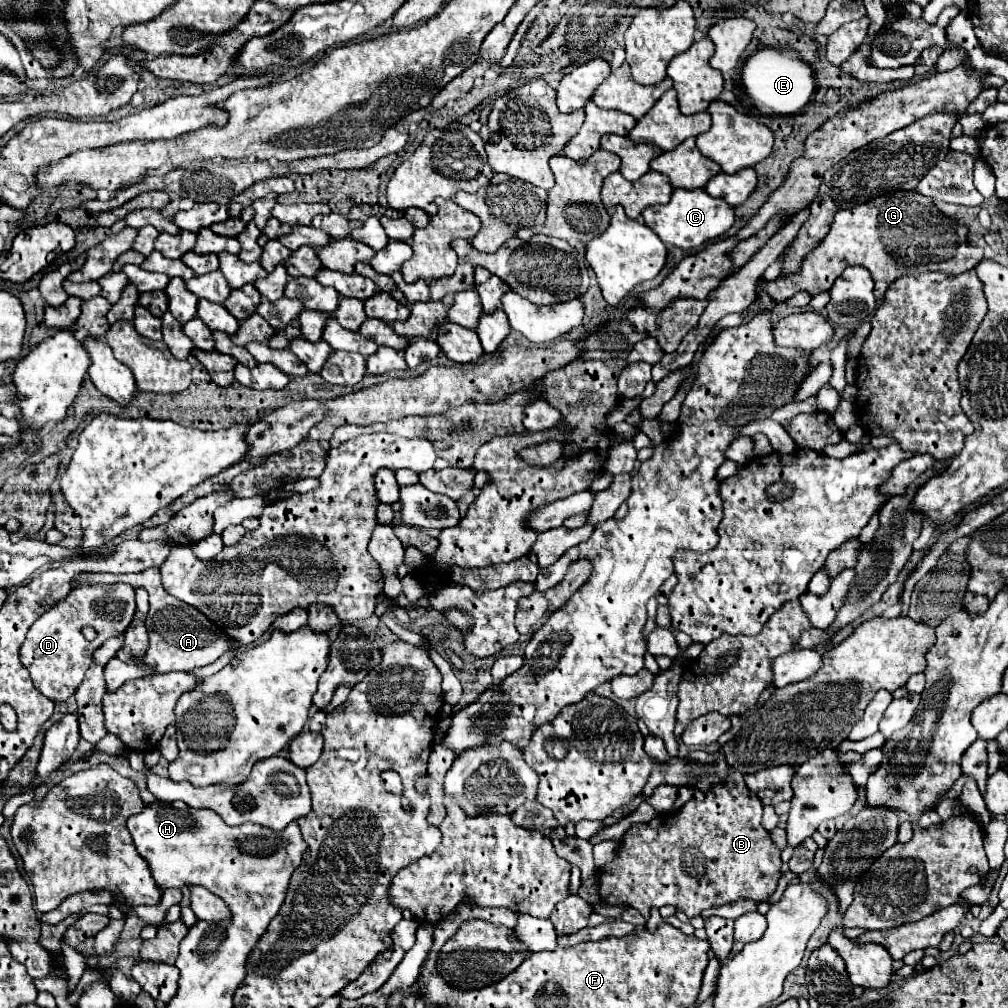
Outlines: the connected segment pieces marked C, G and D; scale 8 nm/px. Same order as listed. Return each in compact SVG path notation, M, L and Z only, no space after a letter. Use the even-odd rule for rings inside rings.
M675 189L667 205L647 207L643 211L643 221L651 231L657 233L657 237L665 245L675 245L681 249L699 249L711 239L717 239L719 235L729 231L729 227L735 221L735 215L733 215L733 209L723 199L715 199L707 195L703 189L697 189L697 191Z
M895 191L889 195L881 195L867 203L853 205L853 209L837 211L825 239L821 239L821 243L801 261L801 271L795 271L793 275L781 275L775 281L759 279L757 293L767 293L777 301L785 301L785 299L793 297L795 291L807 291L809 295L825 293L825 291L829 291L829 287L833 285L837 275L841 275L845 271L845 267L861 265L871 273L871 277L875 281L875 297L881 299L885 295L889 283L893 283L893 279L899 279L901 275L917 275L917 273L929 273L929 271L943 271L947 275L957 275L957 273L973 269L981 261L983 255L977 253L977 247L973 247L965 241L965 233L967 233L967 229L963 225L957 225L951 219L947 219L933 205L933 201L929 197L923 197L917 191Z
M83 585L73 589L61 603L33 623L21 645L21 663L29 671L35 687L51 701L65 701L73 695L91 665L93 651L109 637L121 635L133 621L135 611L135 589L129 585ZM87 625L97 631L93 641L83 637L83 627Z

